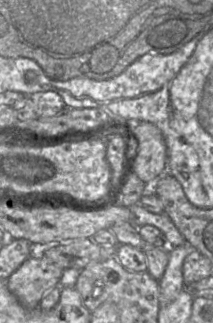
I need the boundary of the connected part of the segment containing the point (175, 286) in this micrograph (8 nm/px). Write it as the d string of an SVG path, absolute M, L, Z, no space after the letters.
M188 242L180 247L169 247L168 264L163 276L158 280L160 306L172 303L184 290L183 263L188 254L196 250Z

